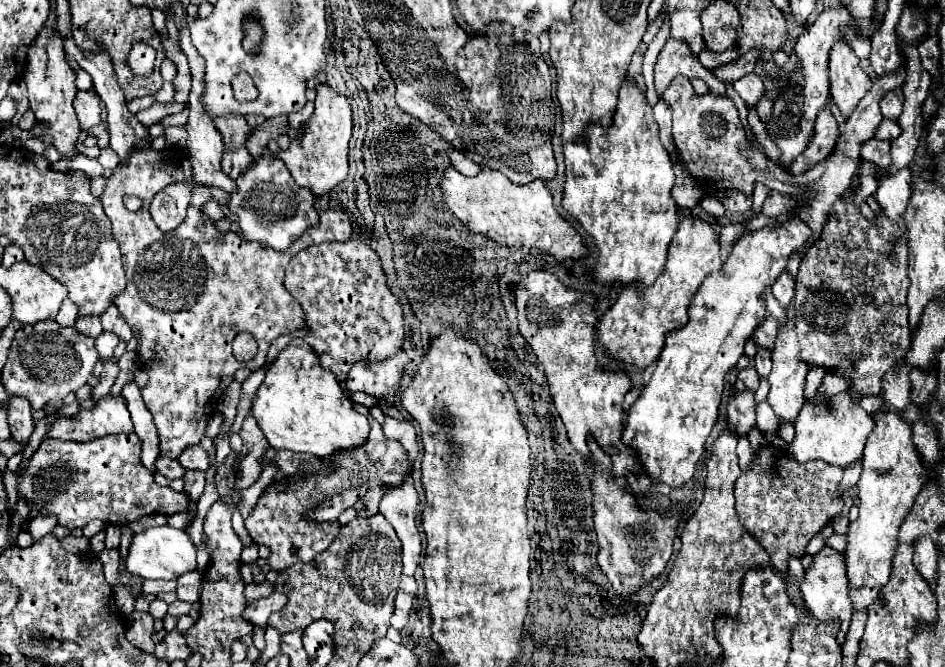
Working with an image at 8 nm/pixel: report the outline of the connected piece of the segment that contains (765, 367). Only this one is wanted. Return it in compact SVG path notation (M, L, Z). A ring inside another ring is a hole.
M764 347L764 349L758 349L758 353L756 353L756 357L754 357L754 367L756 367L756 371L758 371L758 375L760 377L766 377L768 373L770 373L770 369L772 369L772 359L770 359L770 351Z

